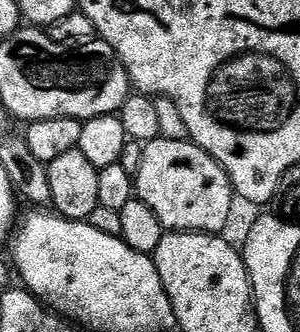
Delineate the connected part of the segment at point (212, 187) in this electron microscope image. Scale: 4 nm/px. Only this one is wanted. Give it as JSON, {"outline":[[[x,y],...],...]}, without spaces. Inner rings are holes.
{"outline":[[[160,139],[146,142],[143,158],[139,161],[139,174],[135,177],[138,200],[144,201],[157,215],[164,230],[177,233],[224,232],[231,217],[233,190],[227,172],[199,145],[174,145]]]}

